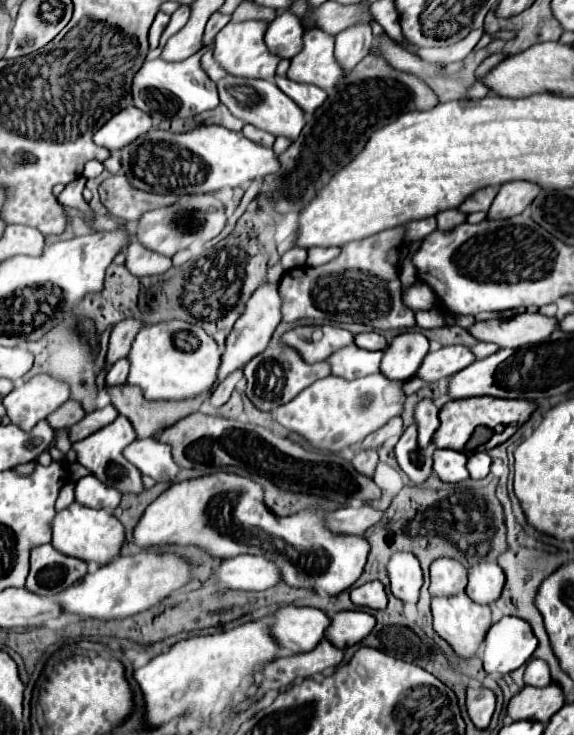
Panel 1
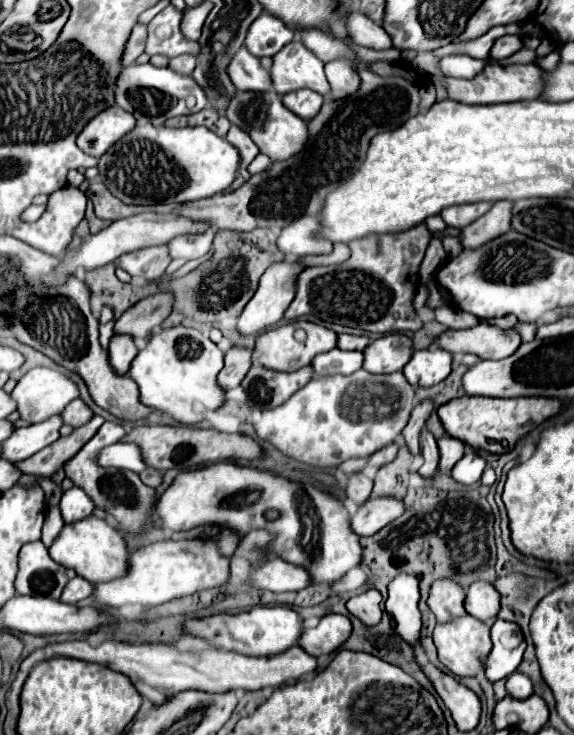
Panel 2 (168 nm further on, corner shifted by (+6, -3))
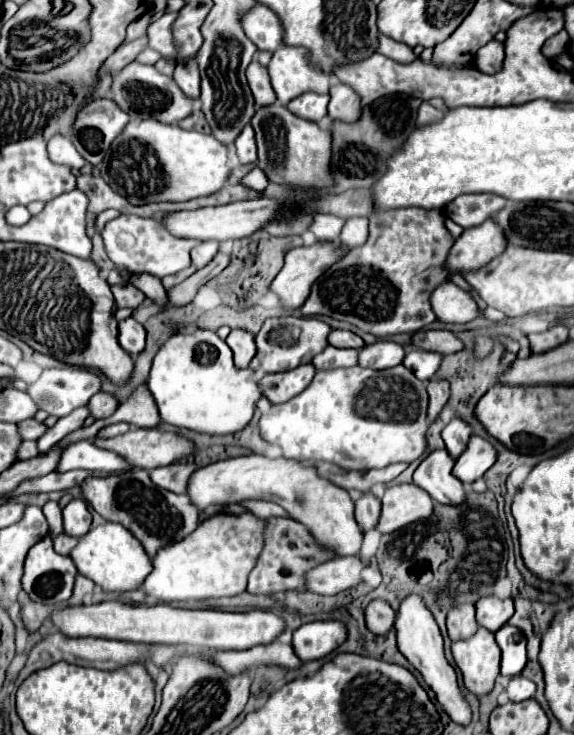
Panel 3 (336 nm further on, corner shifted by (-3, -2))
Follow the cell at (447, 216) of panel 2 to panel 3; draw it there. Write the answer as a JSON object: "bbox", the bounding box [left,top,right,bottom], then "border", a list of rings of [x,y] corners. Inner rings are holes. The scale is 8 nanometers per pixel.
{"bbox":[443,193,505,229],"border":[[[471,193],[471,195],[459,195],[459,199],[447,203],[443,211],[463,229],[471,229],[481,225],[485,219],[493,217],[503,207],[505,197],[493,193]]]}

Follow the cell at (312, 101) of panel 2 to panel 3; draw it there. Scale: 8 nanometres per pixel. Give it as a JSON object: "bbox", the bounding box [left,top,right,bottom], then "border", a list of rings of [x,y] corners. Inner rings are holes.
{"bbox":[287,93,329,121],"border":[[[303,93],[297,99],[289,101],[287,109],[295,115],[299,115],[301,119],[307,121],[321,121],[327,115],[327,103],[329,103],[329,95],[319,95],[319,93]]]}

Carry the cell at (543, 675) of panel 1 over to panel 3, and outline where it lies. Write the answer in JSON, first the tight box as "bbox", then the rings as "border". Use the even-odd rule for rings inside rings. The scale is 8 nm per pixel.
{"bbox":[507,675,535,703],"border":[[[517,675],[511,679],[511,683],[507,685],[507,697],[509,701],[513,703],[519,703],[519,701],[525,701],[525,699],[531,699],[533,693],[535,693],[535,683],[531,683],[529,679]]]}

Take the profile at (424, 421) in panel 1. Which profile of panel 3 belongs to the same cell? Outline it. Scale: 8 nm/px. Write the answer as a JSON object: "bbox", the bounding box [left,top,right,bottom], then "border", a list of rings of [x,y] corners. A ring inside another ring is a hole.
{"bbox":[413,449,465,505],"border":[[[447,449],[433,451],[415,469],[413,483],[425,489],[441,505],[461,505],[465,501],[465,489],[451,473],[453,465],[455,459],[447,453]]]}

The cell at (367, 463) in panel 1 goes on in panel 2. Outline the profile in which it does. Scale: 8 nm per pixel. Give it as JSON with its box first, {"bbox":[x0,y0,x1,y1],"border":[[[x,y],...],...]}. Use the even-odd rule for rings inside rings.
{"bbox":[346,472,372,504],"border":[[[354,472],[348,480],[348,486],[346,486],[346,496],[350,500],[354,500],[356,504],[362,504],[368,500],[372,492],[372,480],[368,476],[364,476],[362,472]]]}

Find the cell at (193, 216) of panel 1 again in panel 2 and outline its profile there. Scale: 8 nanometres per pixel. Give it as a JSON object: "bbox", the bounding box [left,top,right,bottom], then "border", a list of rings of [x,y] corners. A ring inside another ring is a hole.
{"bbox":[166,228,214,260],"border":[[[208,228],[206,232],[196,234],[196,236],[178,236],[170,240],[166,246],[168,246],[170,258],[192,260],[192,258],[204,256],[212,248],[212,238],[214,238],[214,230]]]}

